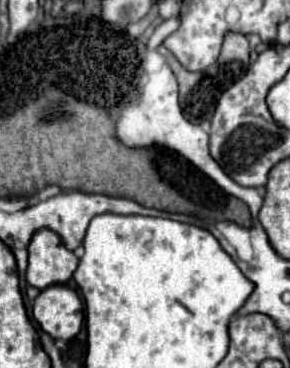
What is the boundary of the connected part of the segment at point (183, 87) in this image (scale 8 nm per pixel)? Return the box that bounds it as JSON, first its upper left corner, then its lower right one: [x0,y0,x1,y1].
[157,32,251,122]

